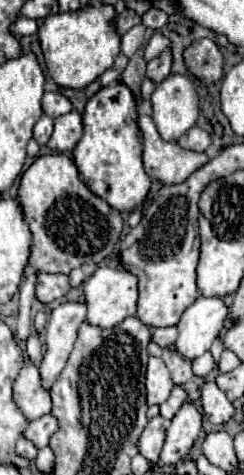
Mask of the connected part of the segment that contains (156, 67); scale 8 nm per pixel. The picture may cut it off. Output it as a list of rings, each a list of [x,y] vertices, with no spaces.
[[[166,48],[160,56],[156,56],[154,60],[148,62],[146,76],[158,84],[170,74],[170,66],[172,66],[172,52],[170,52],[170,48]]]

